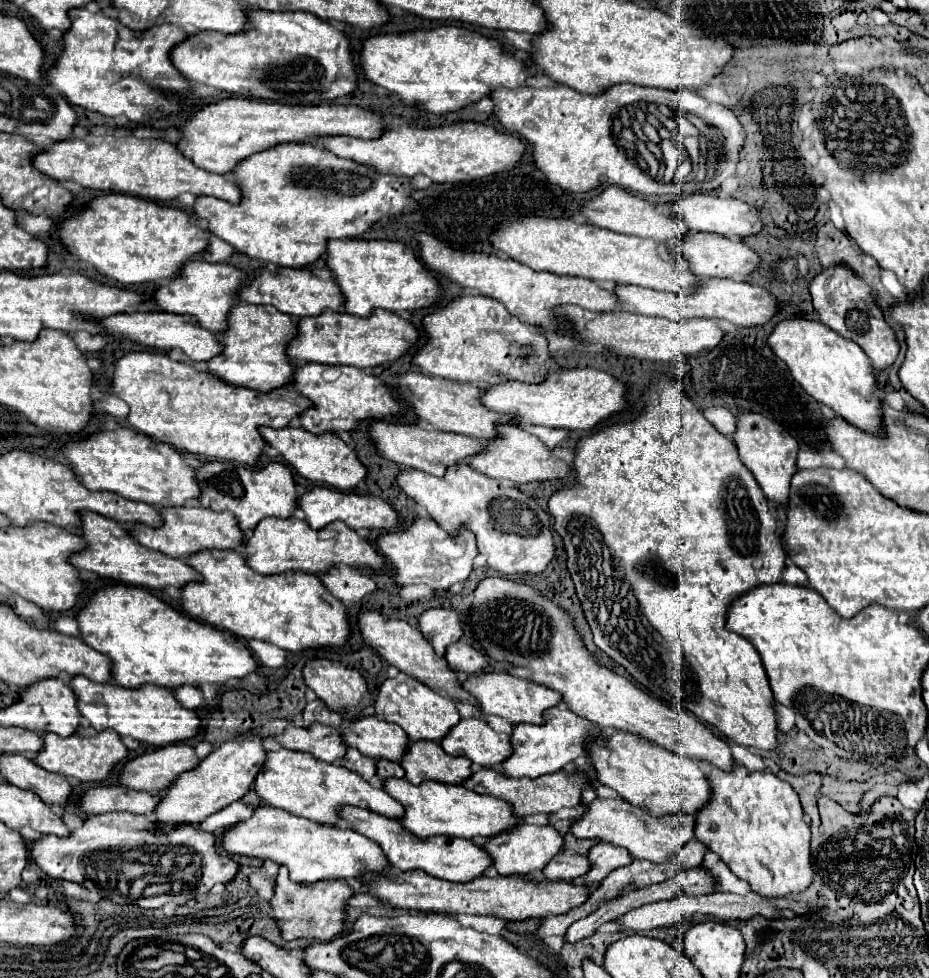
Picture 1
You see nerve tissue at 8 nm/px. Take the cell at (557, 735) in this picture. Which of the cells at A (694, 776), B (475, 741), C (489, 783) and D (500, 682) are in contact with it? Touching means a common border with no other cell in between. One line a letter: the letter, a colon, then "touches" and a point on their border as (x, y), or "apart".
A: touches (597, 740)
B: touches (511, 754)
C: touches (527, 776)
D: touches (536, 723)

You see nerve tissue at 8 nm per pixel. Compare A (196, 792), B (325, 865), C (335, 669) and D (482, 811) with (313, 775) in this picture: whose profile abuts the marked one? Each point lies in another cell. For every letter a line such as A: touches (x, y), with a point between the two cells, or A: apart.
A: touches (259, 770)
B: touches (298, 815)
C: apart
D: touches (394, 799)

